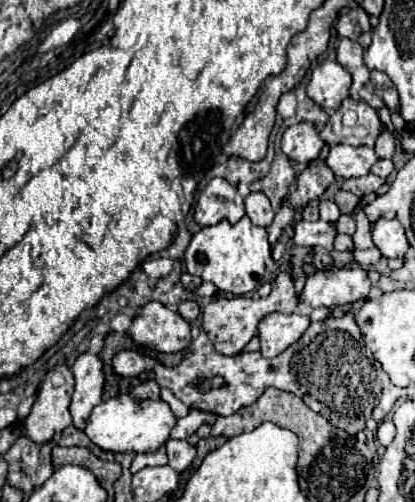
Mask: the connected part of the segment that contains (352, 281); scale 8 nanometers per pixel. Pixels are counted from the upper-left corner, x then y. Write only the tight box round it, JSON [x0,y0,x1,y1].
[302,265,372,307]

